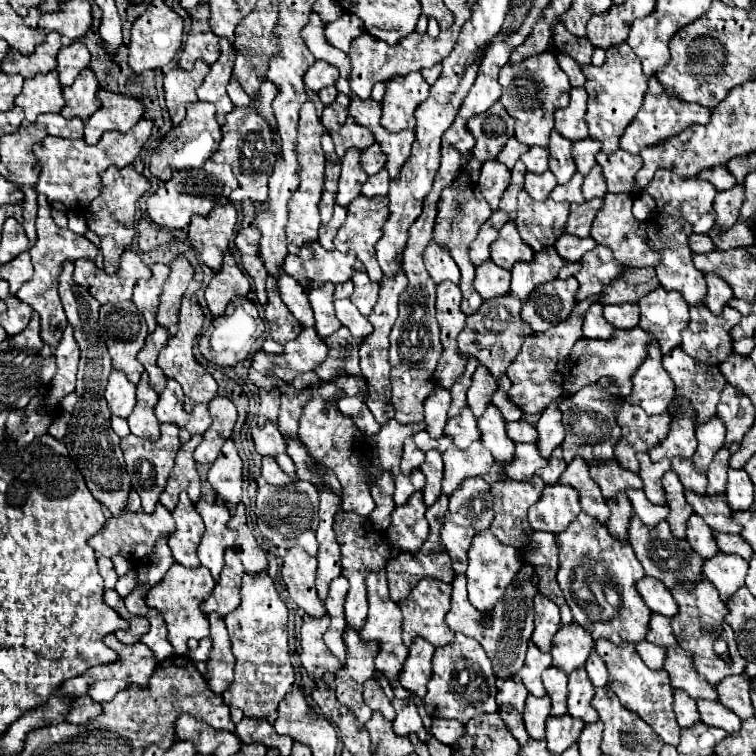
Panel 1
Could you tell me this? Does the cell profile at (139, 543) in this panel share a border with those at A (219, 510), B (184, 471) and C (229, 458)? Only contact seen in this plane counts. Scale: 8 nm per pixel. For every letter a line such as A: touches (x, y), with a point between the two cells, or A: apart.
A: apart
B: touches (165, 506)
C: apart

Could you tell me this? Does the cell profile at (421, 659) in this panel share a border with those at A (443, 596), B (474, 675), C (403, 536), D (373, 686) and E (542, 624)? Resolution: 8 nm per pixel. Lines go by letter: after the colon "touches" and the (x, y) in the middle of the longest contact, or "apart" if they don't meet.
A: touches (425, 640)
B: touches (431, 674)
C: apart
D: apart
E: apart

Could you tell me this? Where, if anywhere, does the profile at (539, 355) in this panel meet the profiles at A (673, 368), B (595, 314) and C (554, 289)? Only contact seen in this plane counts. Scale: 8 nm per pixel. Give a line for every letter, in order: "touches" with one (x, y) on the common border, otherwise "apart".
A: apart
B: touches (582, 325)
C: touches (553, 326)

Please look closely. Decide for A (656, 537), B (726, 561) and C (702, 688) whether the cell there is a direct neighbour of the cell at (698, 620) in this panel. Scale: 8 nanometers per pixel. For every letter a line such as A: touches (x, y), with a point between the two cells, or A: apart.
A: touches (687, 583)
B: touches (715, 588)
C: touches (694, 665)

